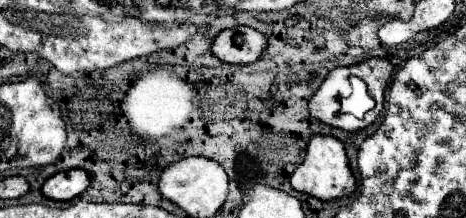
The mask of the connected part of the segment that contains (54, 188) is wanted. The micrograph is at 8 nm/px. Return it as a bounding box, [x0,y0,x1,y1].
[42,168,90,200]

